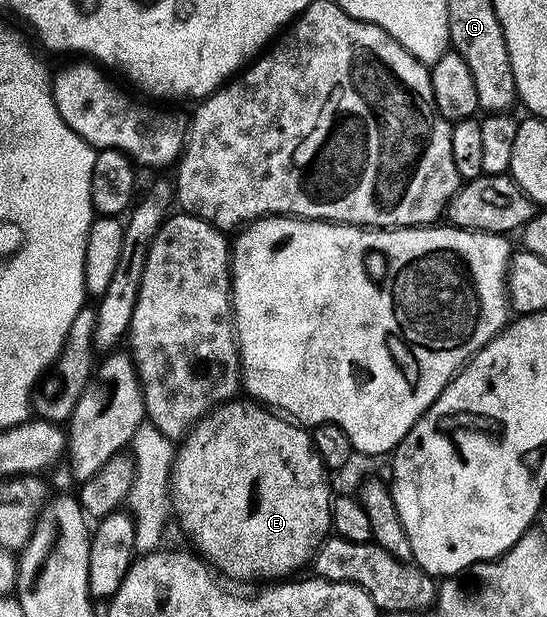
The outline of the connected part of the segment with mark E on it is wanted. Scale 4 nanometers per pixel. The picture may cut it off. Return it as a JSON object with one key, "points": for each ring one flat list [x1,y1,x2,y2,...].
{"points":[[244,399,213,406,179,440,172,460,170,511,192,538,191,546,226,578,284,581,295,576,292,574,299,567,311,564,312,556,332,531,330,472,318,457,311,434,299,422]]}

